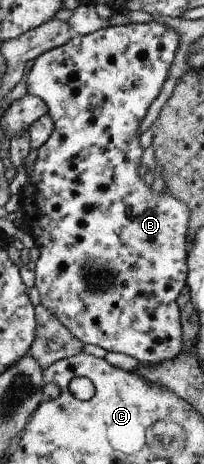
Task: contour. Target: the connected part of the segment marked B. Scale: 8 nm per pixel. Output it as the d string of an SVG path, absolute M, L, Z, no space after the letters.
M156 21L146 23L130 23L120 26L109 26L94 32L71 37L66 44L47 50L34 59L34 63L26 74L26 90L46 104L54 128L50 136L37 148L37 156L32 164L25 185L17 192L20 196L19 210L21 220L28 231L28 243L36 249L33 287L39 294L39 304L50 310L66 330L78 338L82 344L94 344L108 352L122 352L132 356L138 363L160 364L178 356L181 350L181 326L176 297L186 282L186 224L188 224L188 208L184 202L172 198L168 192L154 194L152 188L140 178L138 166L142 156L142 146L138 141L138 128L148 110L148 106L160 92L160 87L172 64L174 51L178 49L180 37L173 29Z

